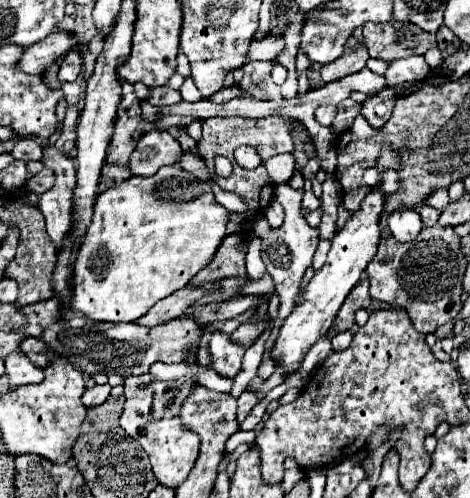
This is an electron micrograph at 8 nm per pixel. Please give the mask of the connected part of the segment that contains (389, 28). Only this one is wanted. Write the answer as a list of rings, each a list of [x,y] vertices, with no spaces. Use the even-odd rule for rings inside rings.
[[[367,22],[363,28],[367,50],[371,58],[391,62],[411,54],[425,54],[437,46],[435,34],[427,34],[409,22]]]

